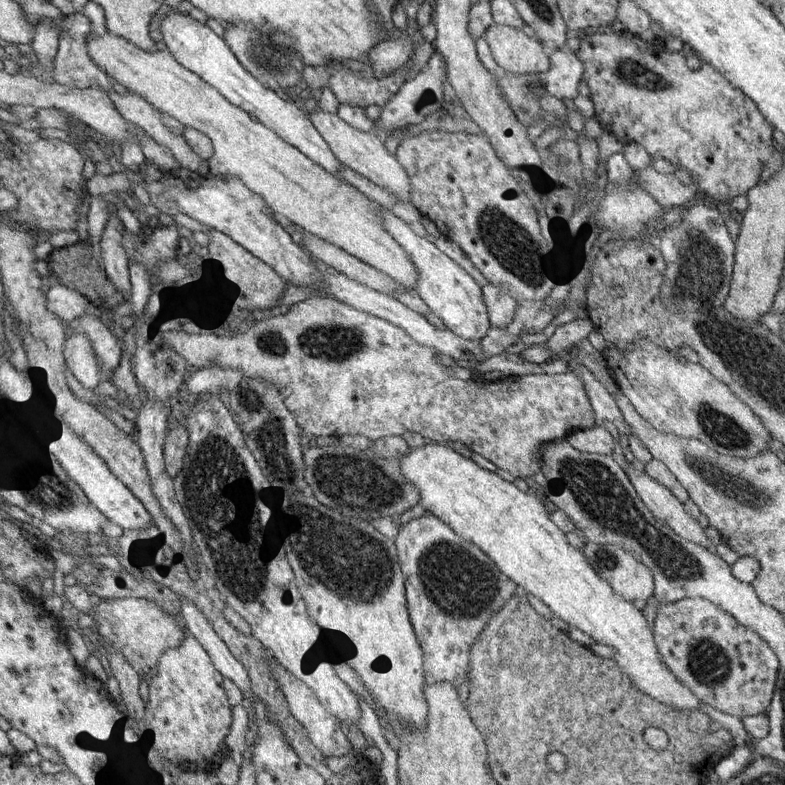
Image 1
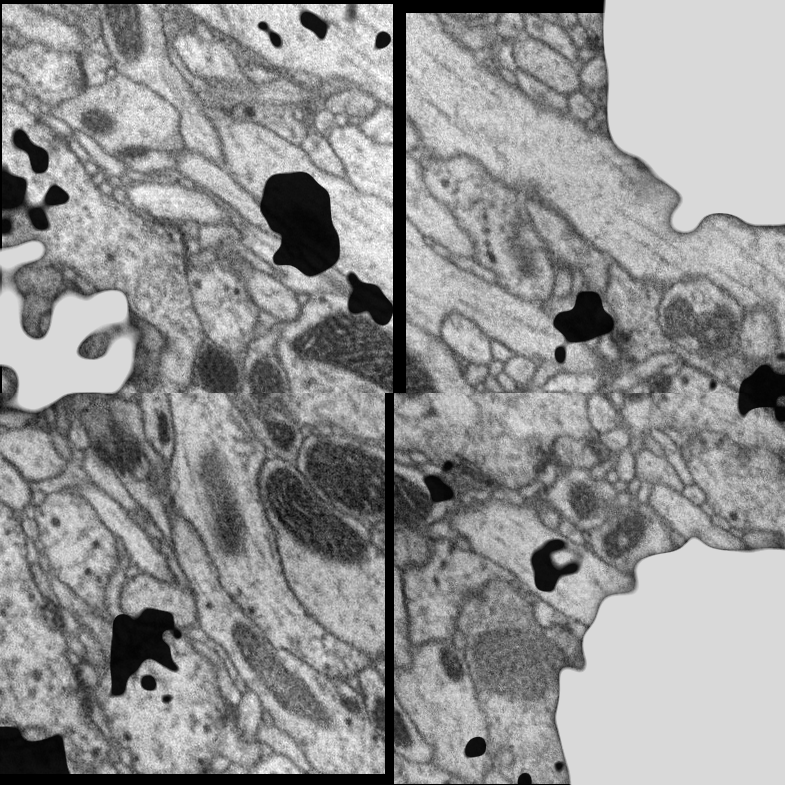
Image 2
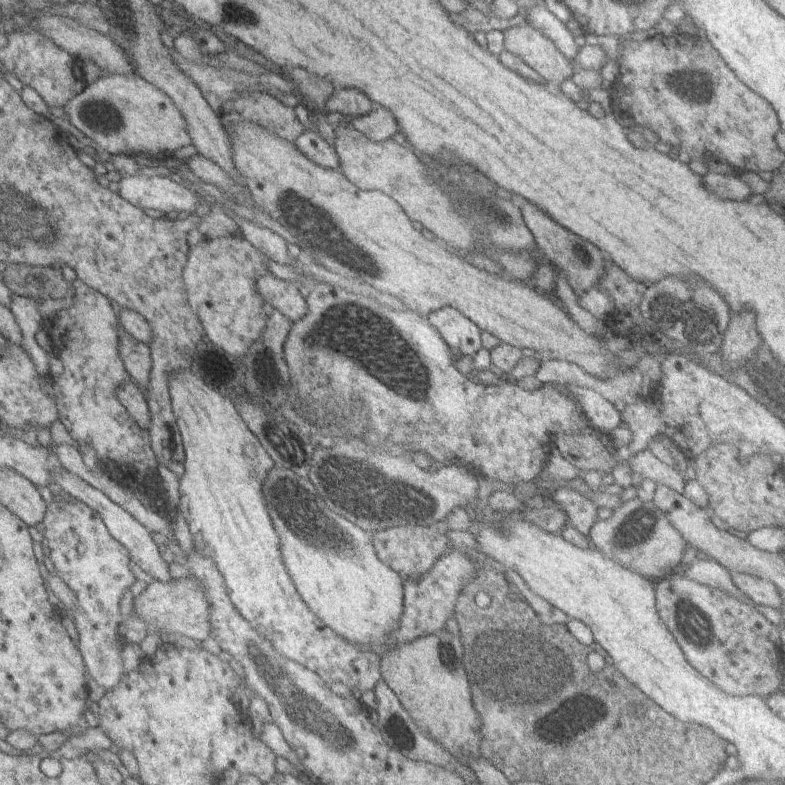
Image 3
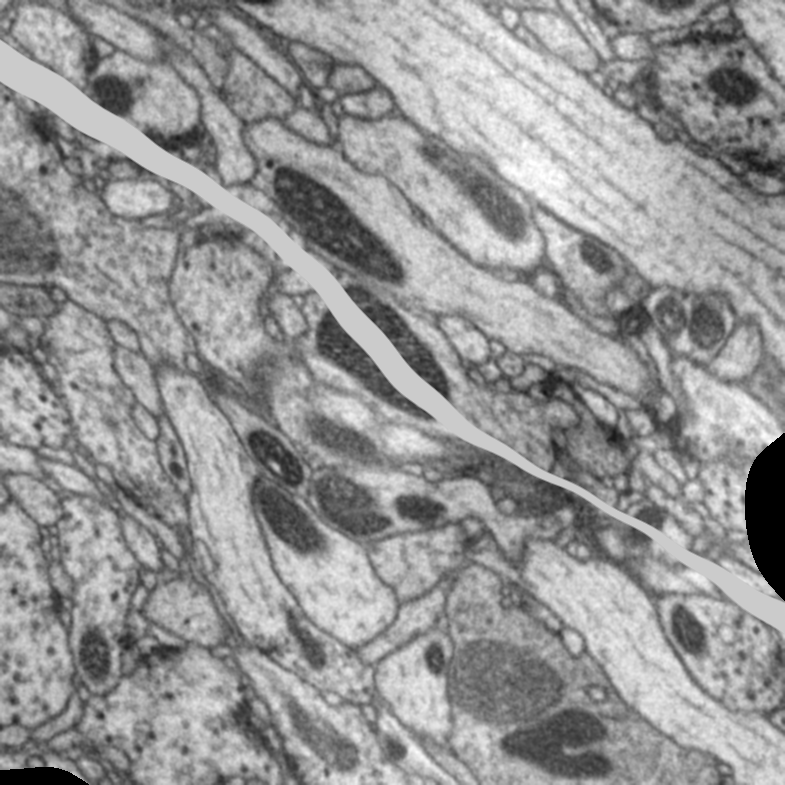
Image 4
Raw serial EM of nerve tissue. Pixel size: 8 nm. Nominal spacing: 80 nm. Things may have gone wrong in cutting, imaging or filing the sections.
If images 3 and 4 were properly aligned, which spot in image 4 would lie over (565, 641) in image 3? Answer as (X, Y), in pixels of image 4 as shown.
(554, 653)

